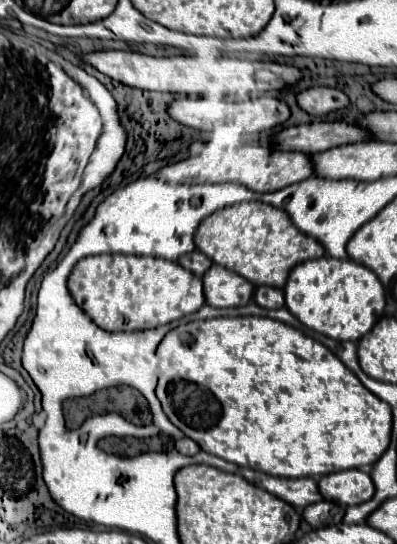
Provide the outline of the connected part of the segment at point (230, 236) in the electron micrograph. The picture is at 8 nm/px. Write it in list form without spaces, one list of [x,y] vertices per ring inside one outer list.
[[[262,201],[228,205],[226,209],[212,213],[202,221],[194,235],[194,243],[196,249],[208,255],[216,265],[246,277],[252,285],[270,285],[278,289],[286,285],[288,273],[294,265],[326,255],[324,247],[316,239],[298,231],[282,209],[270,207]]]

